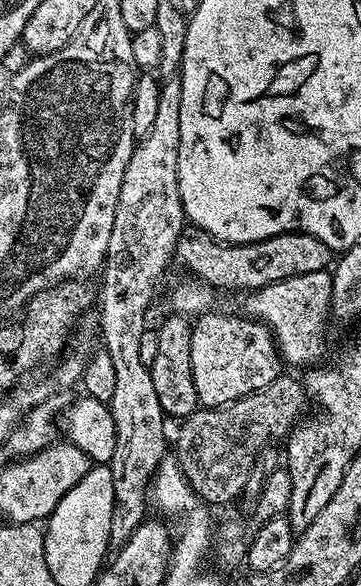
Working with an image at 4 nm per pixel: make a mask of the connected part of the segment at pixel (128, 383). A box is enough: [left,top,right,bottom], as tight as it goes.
[97,78,185,550]

